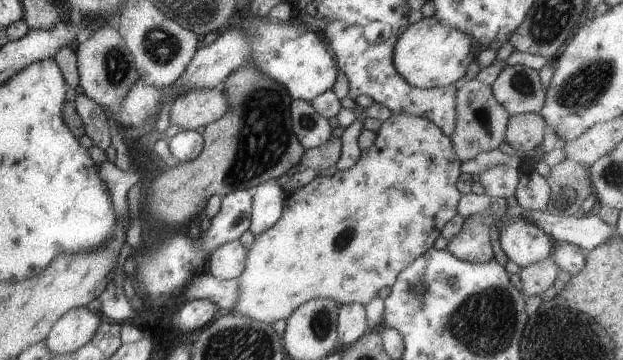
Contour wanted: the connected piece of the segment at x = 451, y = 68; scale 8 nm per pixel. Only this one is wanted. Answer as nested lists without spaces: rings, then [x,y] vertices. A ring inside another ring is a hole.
[[[433,16],[407,25],[393,44],[393,68],[409,86],[433,88],[454,85],[478,53],[477,44],[463,32],[439,24]]]

